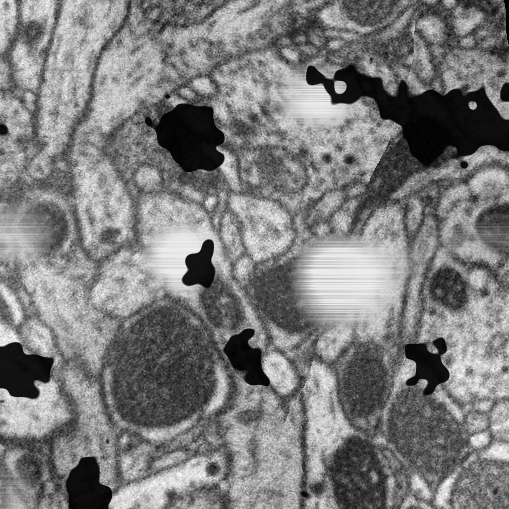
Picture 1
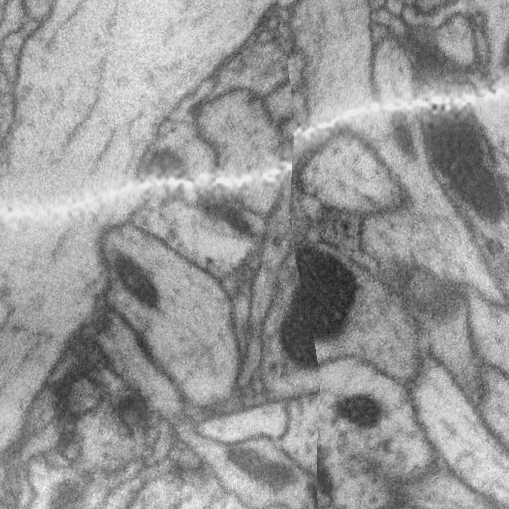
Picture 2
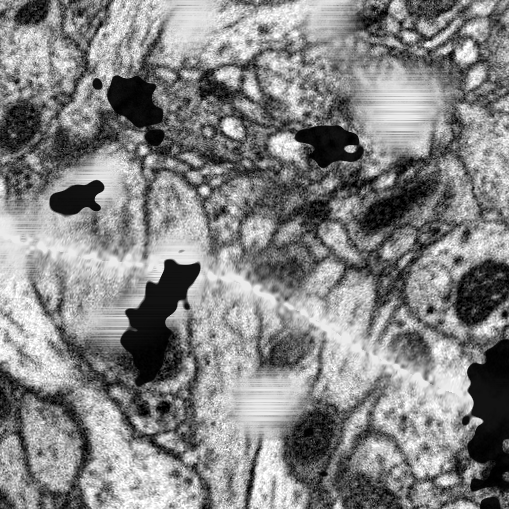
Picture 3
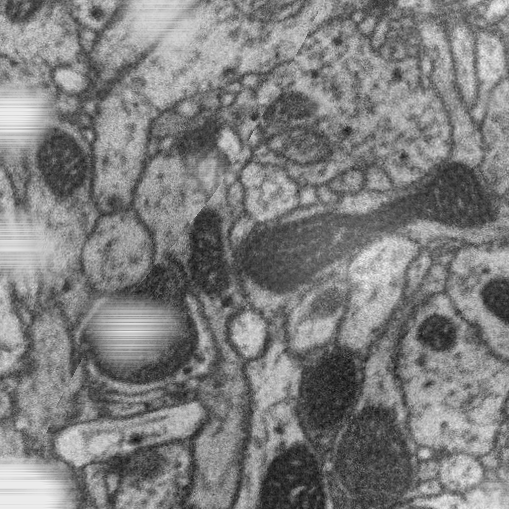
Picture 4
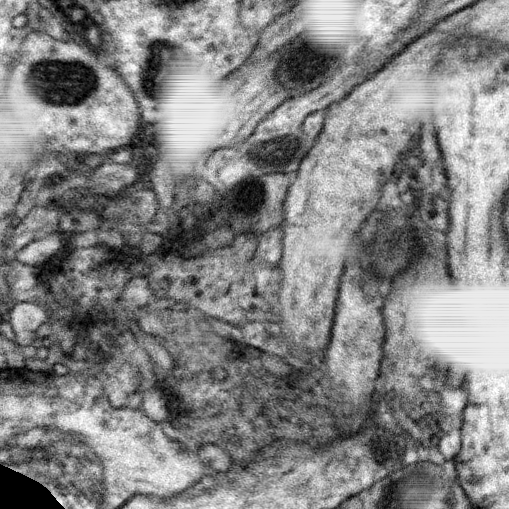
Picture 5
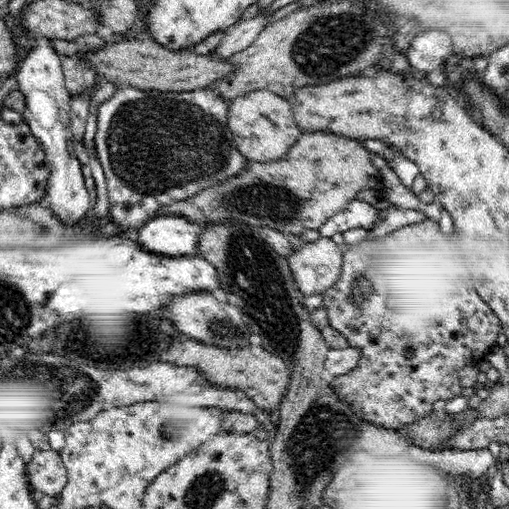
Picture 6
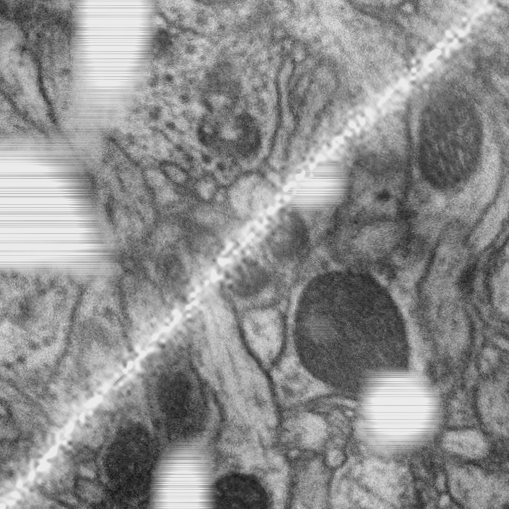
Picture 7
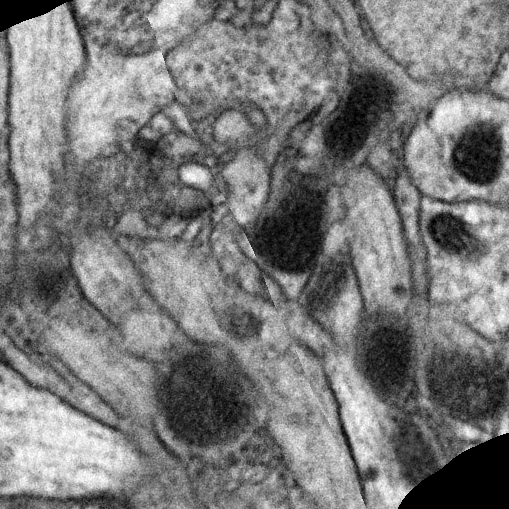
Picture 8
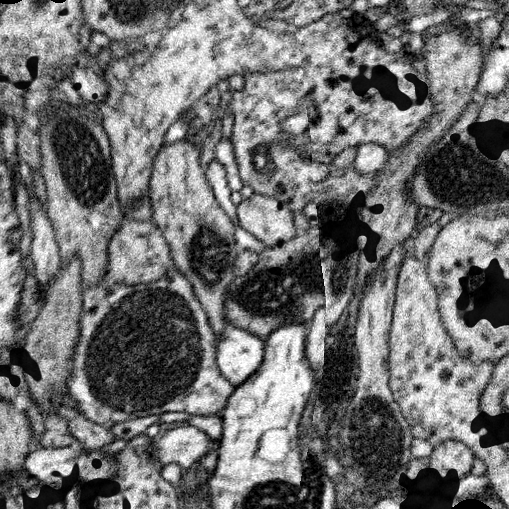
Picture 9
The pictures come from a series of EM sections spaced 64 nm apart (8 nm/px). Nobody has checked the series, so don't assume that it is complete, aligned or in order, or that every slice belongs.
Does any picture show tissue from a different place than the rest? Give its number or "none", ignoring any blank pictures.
2

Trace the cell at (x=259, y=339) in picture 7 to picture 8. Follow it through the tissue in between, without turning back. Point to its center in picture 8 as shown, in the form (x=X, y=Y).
(x=316, y=337)

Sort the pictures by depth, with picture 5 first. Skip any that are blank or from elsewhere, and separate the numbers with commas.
5, 3, 8, 1, 4, 6, 9, 7

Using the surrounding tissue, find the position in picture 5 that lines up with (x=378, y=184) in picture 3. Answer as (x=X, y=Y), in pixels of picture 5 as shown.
(x=102, y=237)

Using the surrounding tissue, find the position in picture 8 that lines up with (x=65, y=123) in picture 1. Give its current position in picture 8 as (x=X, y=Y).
(x=43, y=172)

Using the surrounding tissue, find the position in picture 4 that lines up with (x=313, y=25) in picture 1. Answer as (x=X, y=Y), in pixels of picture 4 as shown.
(x=392, y=6)

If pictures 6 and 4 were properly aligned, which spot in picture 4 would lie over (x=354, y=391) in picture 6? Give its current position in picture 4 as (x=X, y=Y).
(x=411, y=167)

